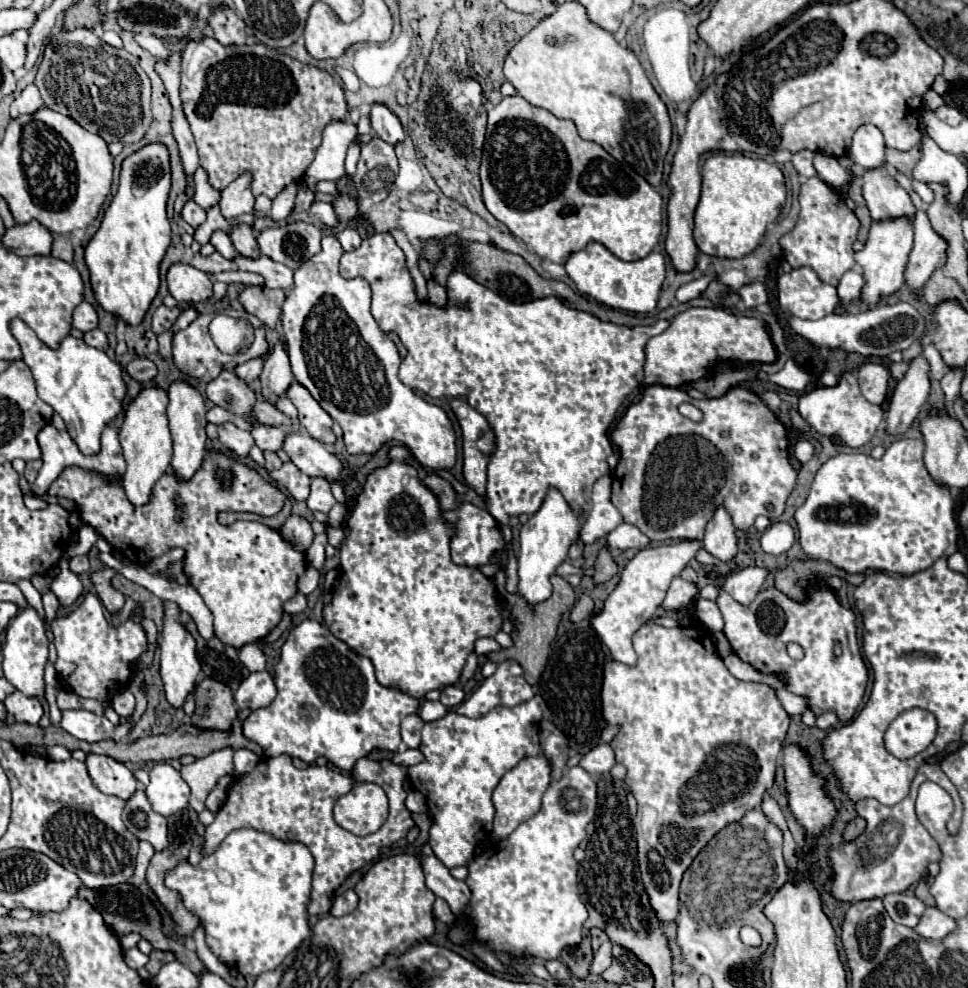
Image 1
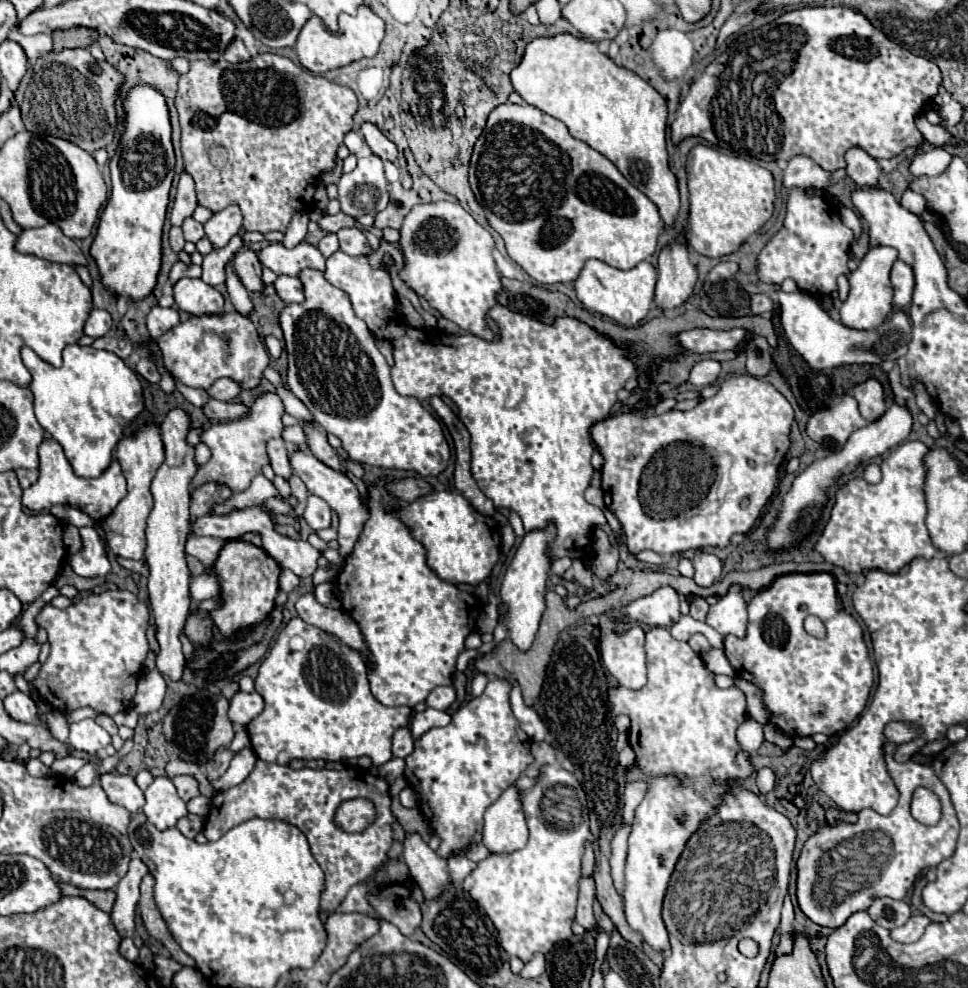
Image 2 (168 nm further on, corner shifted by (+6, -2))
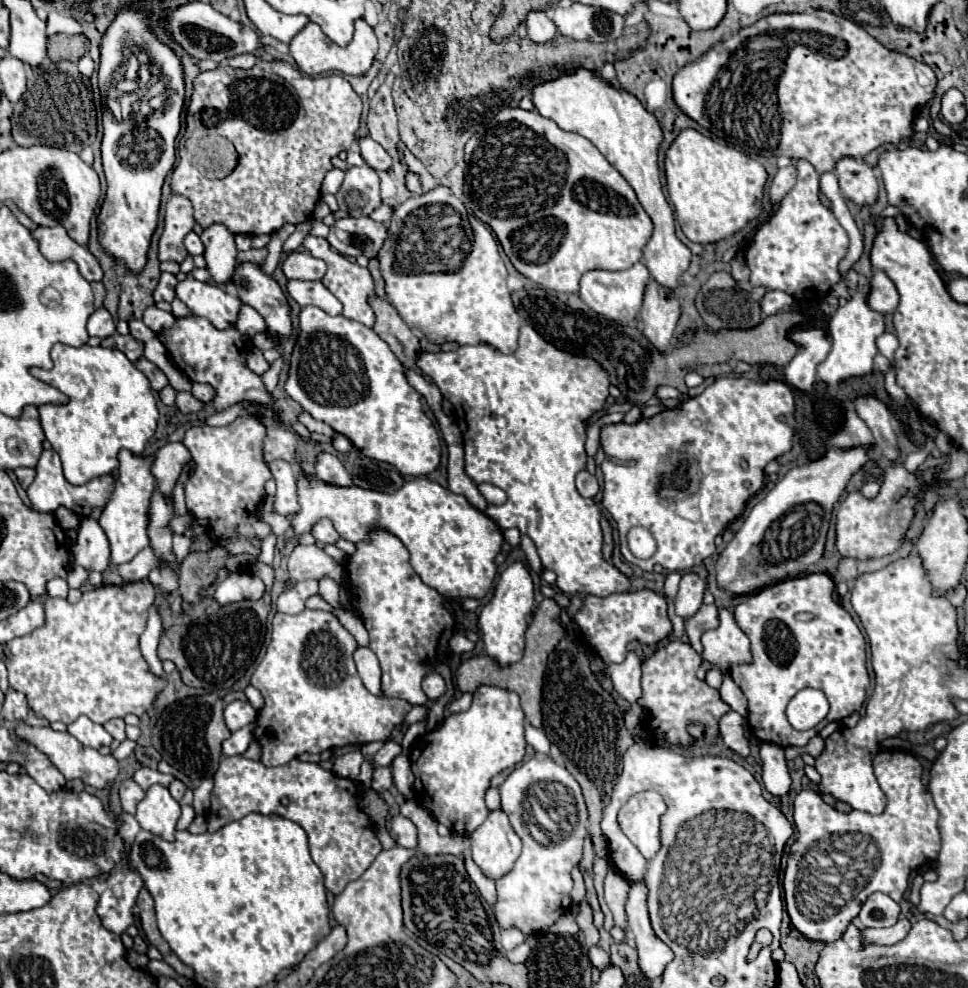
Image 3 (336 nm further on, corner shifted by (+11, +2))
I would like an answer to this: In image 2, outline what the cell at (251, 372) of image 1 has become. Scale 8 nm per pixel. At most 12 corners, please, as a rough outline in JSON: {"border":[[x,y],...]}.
{"border":[[222,377],[208,389],[210,397],[232,401],[242,385]]}

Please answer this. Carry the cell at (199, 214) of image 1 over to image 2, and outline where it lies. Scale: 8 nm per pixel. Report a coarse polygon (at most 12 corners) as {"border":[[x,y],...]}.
{"border":[[186,217],[182,223],[184,239],[196,243],[204,237],[202,223]]}

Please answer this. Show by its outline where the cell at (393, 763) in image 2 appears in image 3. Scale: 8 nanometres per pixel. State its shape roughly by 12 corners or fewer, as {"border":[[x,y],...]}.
{"border":[[389,767],[373,771],[373,789],[387,791],[393,785]]}

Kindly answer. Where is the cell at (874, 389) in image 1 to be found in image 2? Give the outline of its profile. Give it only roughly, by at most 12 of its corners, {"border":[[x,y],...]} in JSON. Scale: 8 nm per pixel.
{"border":[[878,379],[852,387],[866,421],[886,411],[884,391]]}

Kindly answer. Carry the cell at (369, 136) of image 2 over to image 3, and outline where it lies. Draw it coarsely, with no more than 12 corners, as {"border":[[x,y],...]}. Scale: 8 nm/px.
{"border":[[361,137],[361,157],[375,171],[387,171],[391,157],[371,137]]}

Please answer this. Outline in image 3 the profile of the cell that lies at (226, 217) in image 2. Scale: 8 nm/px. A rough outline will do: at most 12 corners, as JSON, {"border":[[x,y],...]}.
{"border":[[225,225],[201,233],[207,271],[231,281],[237,247]]}

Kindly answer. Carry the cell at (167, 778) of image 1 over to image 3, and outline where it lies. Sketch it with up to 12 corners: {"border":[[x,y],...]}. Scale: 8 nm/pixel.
{"border":[[153,785],[137,805],[141,829],[175,841],[179,803]]}

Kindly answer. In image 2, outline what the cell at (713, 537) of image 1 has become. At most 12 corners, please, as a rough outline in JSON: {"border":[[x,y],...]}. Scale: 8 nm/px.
{"border":[[696,551],[694,581],[708,587],[722,577],[722,559]]}

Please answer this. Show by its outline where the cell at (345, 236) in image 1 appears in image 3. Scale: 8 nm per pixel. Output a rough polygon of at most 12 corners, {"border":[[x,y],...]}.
{"border":[[371,217],[337,219],[327,241],[345,257],[377,257],[387,239]]}

